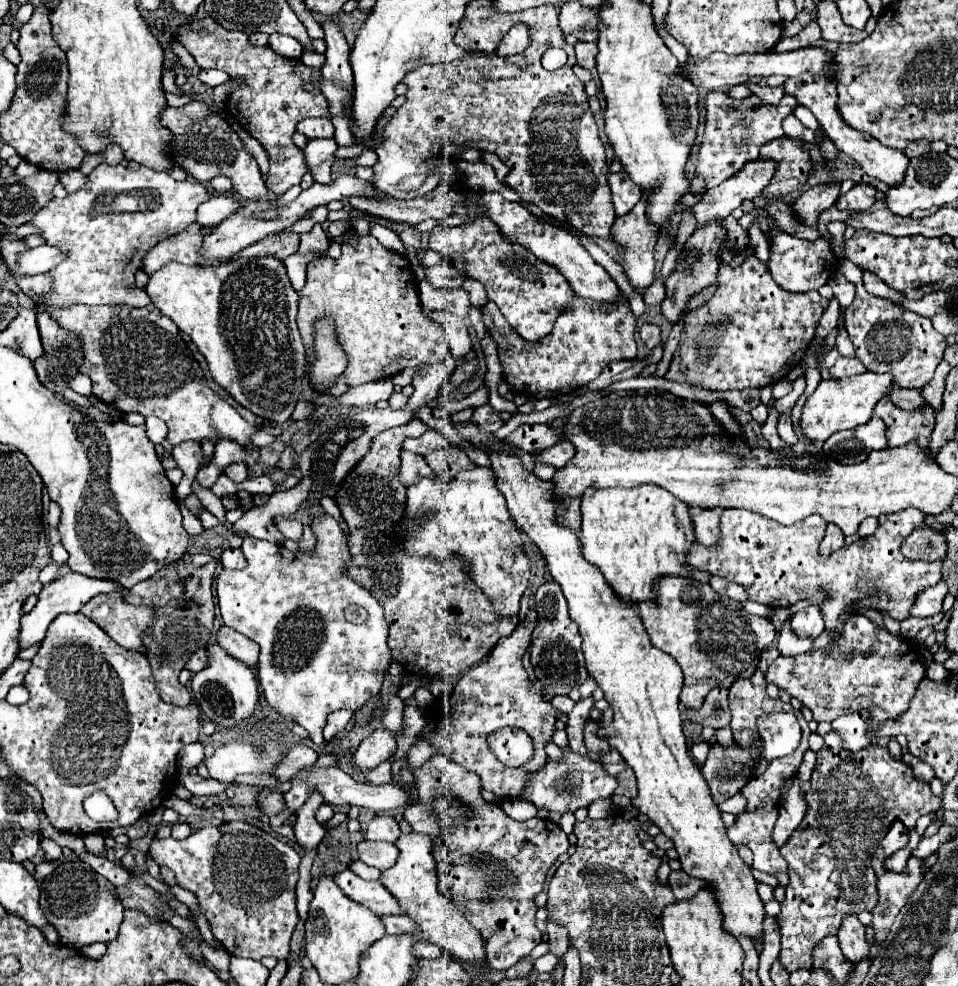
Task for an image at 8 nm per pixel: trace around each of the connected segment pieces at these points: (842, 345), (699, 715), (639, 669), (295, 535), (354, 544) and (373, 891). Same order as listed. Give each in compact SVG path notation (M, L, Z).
M845 329L839 331L835 347L837 347L837 351L839 351L843 357L853 357L853 355L855 355L855 351L853 351L853 343L849 341L849 335L847 335Z
M715 689L707 695L699 709L685 709L685 719L689 723L699 723L703 727L721 729L731 721L731 711L727 705L727 689Z
M487 451L487 455L497 475L497 489L503 493L507 501L509 515L513 517L517 527L525 531L533 539L533 543L541 549L553 581L561 585L563 595L569 603L569 615L579 625L579 635L583 637L583 657L585 657L587 673L591 675L591 679L595 679L597 687L605 693L605 699L613 709L613 721L607 727L599 729L597 735L603 737L611 745L611 749L617 749L623 755L625 763L635 771L639 795L633 799L633 807L643 815L647 815L663 831L663 835L673 839L681 867L687 875L709 881L709 885L715 889L715 897L723 911L723 927L735 937L749 935L751 939L753 937L761 939L763 933L761 923L765 919L765 911L757 895L757 881L753 879L751 869L737 855L735 845L727 839L721 813L711 799L707 781L703 779L699 767L693 763L687 751L685 735L681 731L683 721L679 711L679 693L683 689L683 671L679 663L671 655L651 645L649 635L635 607L631 607L631 603L619 603L619 599L615 599L615 591L607 589L607 581L603 579L603 573L595 565L583 559L579 535L569 527L563 527L555 515L557 509L563 505L563 497L555 493L553 481L537 479L535 473L527 469L521 463L519 455L515 453Z
M279 519L277 521L277 529L287 537L287 539L293 539L293 541L299 541L301 533L303 533L303 525L297 521L297 519Z
M413 419L411 423L395 429L387 429L379 433L369 453L349 471L347 479L343 479L341 487L335 493L335 501L341 509L341 515L349 527L349 553L351 563L345 567L345 575L365 589L371 591L371 595L381 603L385 609L385 619L389 623L389 649L393 653L393 659L399 661L407 673L411 675L427 675L427 677L455 677L465 673L469 667L483 661L489 651L495 647L495 643L501 637L511 635L511 631L517 627L519 617L511 619L495 619L493 603L491 599L483 597L483 591L471 583L471 575L467 575L467 567L463 567L463 559L449 559L439 563L437 559L415 559L413 555L407 555L403 551L401 541L395 537L395 527L401 523L405 513L405 493L407 487L399 483L399 451L405 437L419 437L427 431L427 425L419 419Z
M345 869L335 875L335 883L349 899L369 907L377 915L405 915L403 907L399 907L399 901L381 883L365 881L351 869Z

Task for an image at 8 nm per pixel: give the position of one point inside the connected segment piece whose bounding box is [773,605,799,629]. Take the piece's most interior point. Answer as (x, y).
(780, 615)

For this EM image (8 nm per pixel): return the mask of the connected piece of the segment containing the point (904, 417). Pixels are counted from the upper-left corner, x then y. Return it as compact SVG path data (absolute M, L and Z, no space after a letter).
M883 397L875 405L875 415L881 417L887 425L889 447L899 447L909 441L917 441L921 447L929 445L929 437L935 425L935 413L931 407L921 411L903 411L891 403L889 397Z

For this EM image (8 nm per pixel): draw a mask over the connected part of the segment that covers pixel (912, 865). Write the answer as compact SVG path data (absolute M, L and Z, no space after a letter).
M877 847L871 865L877 873L877 889L879 889L879 903L873 909L873 929L875 929L875 939L877 943L881 943L893 923L893 919L897 917L897 913L901 911L901 907L907 903L909 895L917 889L919 881L923 879L923 873L927 871L923 867L921 859L909 857L907 861L907 869L903 873L885 869L883 861L879 861L879 857L885 857L887 853L881 853L881 849Z

